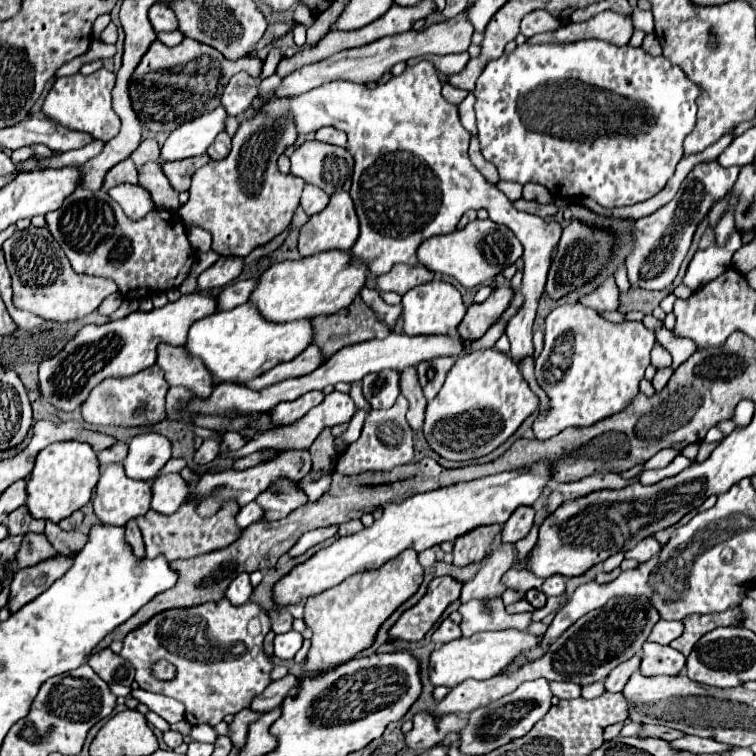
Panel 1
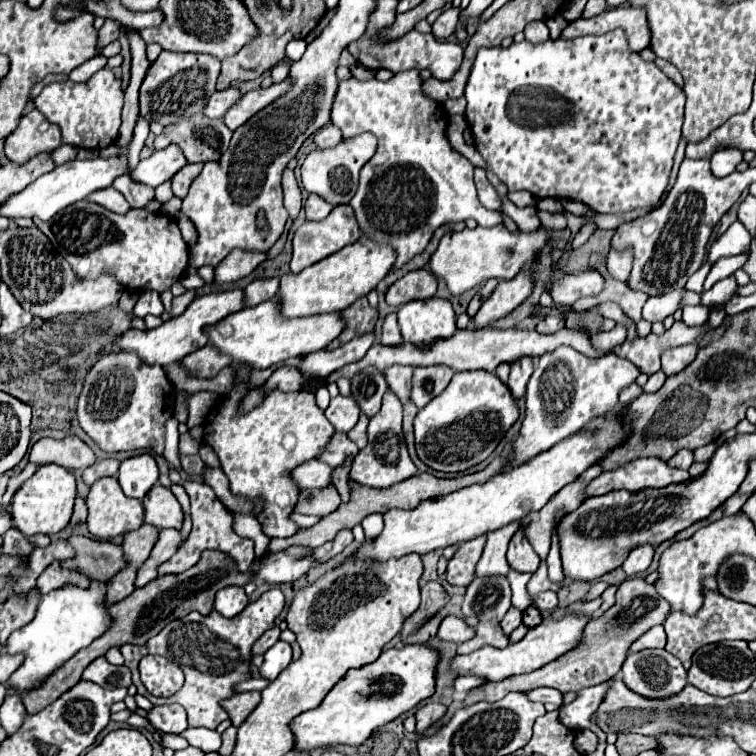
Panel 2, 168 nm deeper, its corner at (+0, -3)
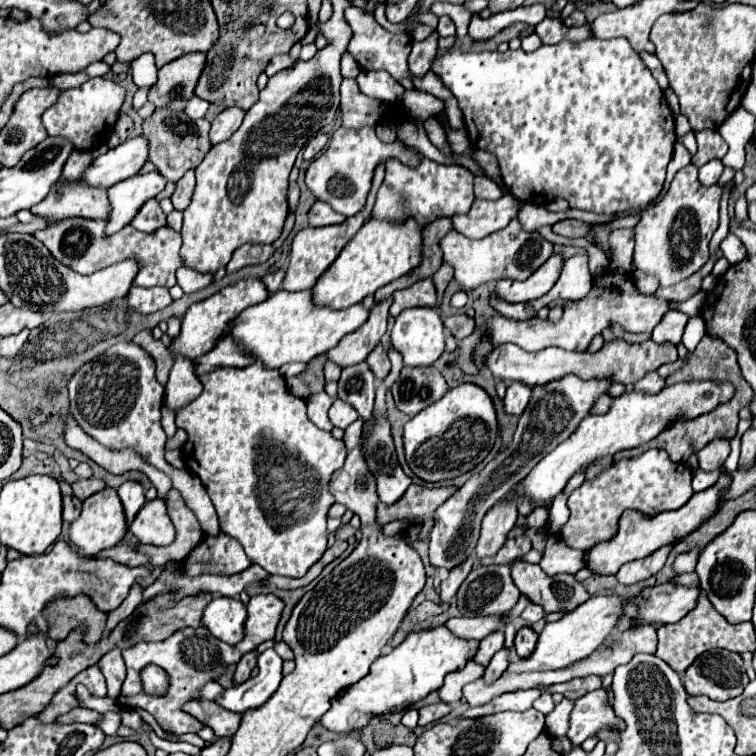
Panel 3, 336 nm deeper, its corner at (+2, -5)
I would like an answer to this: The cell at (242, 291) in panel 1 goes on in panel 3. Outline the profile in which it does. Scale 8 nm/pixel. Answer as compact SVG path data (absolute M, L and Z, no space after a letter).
M278 270L276 274L268 274L268 276L264 276L264 278L262 278L262 282L266 284L266 290L268 290L270 294L280 290L280 284L282 284L282 280L284 280L284 272L282 272L282 270Z

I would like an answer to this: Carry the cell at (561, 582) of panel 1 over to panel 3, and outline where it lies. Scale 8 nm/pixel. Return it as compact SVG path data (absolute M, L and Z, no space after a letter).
M528 604L526 606L526 610L522 612L522 618L526 620L526 624L528 626L532 626L534 622L538 622L540 618L544 618L546 616L546 612L542 610L542 606L540 604Z

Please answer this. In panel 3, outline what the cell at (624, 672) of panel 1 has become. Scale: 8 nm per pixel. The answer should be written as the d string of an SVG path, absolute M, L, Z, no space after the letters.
M564 698L556 708L546 716L546 732L552 736L566 736L570 728L570 712L574 710L574 700Z

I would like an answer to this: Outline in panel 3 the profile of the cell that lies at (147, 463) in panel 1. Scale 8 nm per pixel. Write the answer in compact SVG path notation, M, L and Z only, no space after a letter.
M128 480L124 482L120 488L118 488L118 496L124 504L124 510L126 510L126 518L128 518L128 524L134 520L134 516L138 514L138 510L144 506L146 498L144 498L144 488L138 480Z

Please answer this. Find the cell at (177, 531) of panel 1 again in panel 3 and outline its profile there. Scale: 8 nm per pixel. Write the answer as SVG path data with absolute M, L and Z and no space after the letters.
M222 530L218 536L204 534L202 540L190 554L180 562L180 572L184 576L202 576L202 574L238 574L250 566L250 558L242 550L242 544Z

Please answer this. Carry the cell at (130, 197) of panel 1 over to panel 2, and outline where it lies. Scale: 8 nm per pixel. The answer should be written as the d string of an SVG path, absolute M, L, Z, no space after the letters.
M106 188L106 190L92 192L86 200L88 202L94 202L94 204L100 204L100 206L104 206L104 208L116 212L116 214L126 214L130 210L130 206L124 200L124 196L118 190L114 190L114 188Z

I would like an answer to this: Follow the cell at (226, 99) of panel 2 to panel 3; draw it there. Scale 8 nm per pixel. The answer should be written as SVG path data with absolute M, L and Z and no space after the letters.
M194 96L194 98L188 102L188 106L186 106L184 112L186 112L190 118L204 118L206 112L208 112L208 108L210 108L210 102Z

